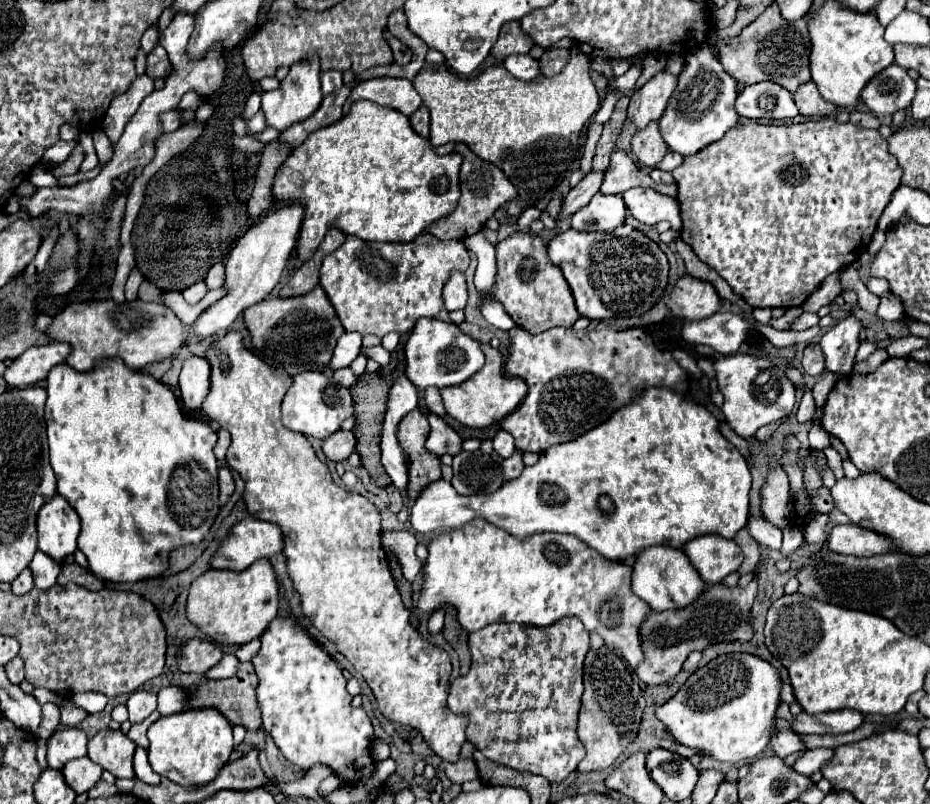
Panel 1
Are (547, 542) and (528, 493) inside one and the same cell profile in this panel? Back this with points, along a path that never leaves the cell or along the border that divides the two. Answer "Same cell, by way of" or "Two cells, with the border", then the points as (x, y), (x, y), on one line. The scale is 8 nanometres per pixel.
Two cells, with the border (499, 528), (507, 531), (513, 538), (522, 541), (532, 538), (532, 535), (552, 532), (574, 535), (574, 537), (577, 537), (587, 545)

